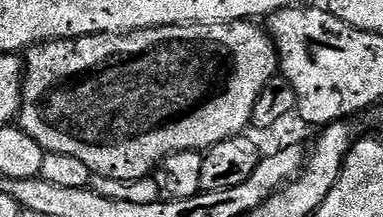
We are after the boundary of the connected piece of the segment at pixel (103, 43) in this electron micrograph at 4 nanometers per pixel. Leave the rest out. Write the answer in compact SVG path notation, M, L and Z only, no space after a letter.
M254 20L225 21L217 25L166 25L152 29L134 29L132 33L98 33L84 37L70 37L60 41L44 41L41 45L33 45L25 53L23 71L23 106L19 109L17 124L46 152L73 155L81 159L85 167L96 178L117 179L118 181L146 181L154 174L155 168L169 155L181 151L212 149L230 137L238 137L244 132L246 125L252 124L251 116L255 104L267 90L269 82L276 80L279 68L279 53L271 34L262 24Z

